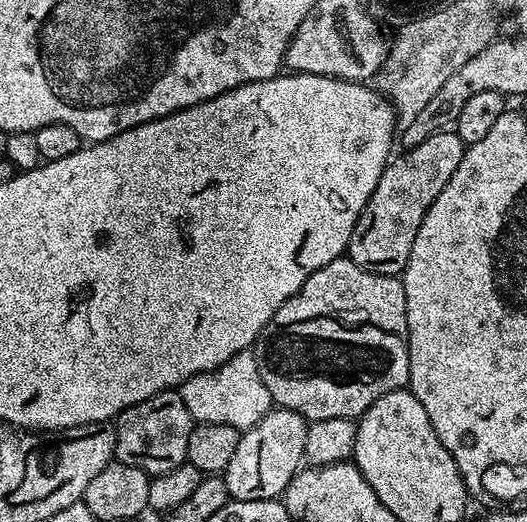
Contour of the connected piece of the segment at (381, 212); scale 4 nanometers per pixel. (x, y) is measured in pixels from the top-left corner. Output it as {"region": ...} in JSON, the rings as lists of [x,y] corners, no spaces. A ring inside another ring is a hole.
{"region":[[[447,130],[424,138],[420,146],[405,149],[403,156],[395,155],[384,174],[380,174],[380,182],[376,182],[376,190],[372,190],[372,198],[368,198],[352,230],[348,258],[372,274],[398,276],[403,272],[424,214],[428,214],[440,190],[448,186],[448,178],[452,178],[456,166],[460,166],[460,158],[464,158],[466,150],[467,145],[462,143],[458,133]]]}

